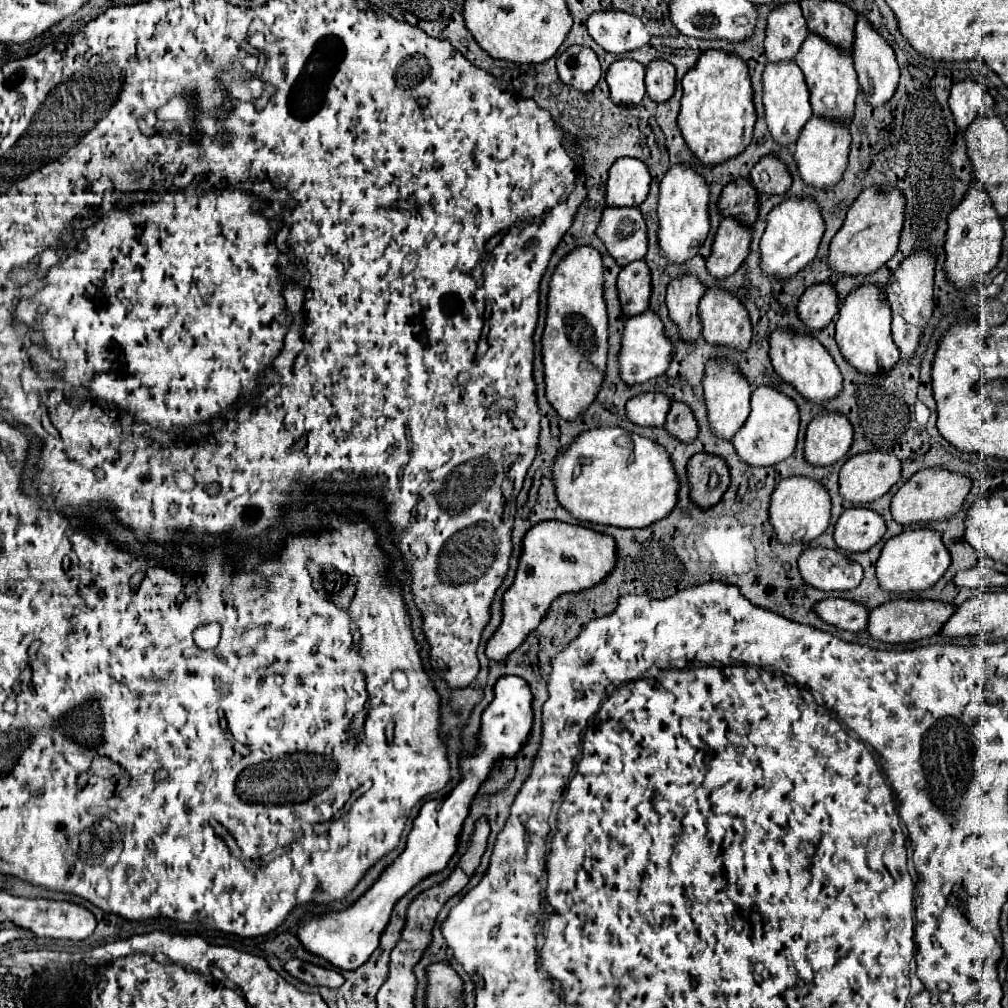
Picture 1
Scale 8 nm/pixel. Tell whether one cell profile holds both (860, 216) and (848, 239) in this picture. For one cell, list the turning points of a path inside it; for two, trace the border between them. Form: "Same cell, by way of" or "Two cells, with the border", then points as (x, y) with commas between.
Same cell, by way of (852, 229)

